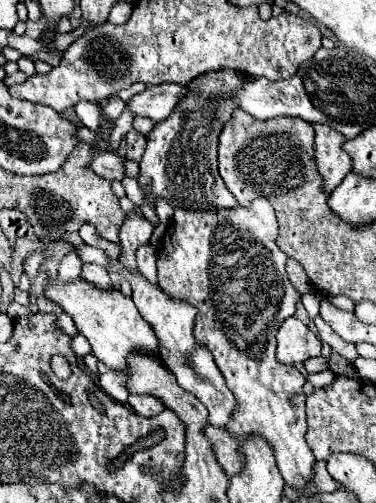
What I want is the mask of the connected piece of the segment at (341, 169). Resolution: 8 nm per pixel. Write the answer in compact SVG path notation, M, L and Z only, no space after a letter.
M326 124L312 126L316 132L316 162L324 178L324 190L332 192L342 182L342 178L352 170L352 158L342 148L348 138L328 128Z

